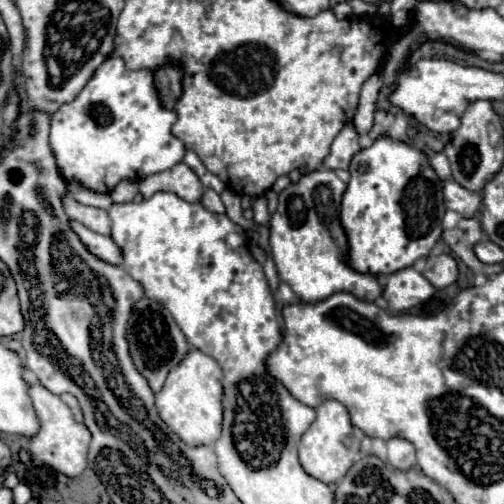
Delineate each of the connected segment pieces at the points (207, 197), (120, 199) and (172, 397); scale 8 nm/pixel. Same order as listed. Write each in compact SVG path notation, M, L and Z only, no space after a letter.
M206 189L206 191L204 191L200 203L202 203L208 211L212 211L212 213L226 213L226 207L224 207L220 195L218 195L216 191L212 191L212 189Z
M124 179L110 191L110 197L114 203L130 203L136 193L138 193L138 183Z
M192 349L184 363L170 371L162 391L156 395L156 407L160 419L176 433L186 445L214 445L220 439L222 431L222 371L220 365L204 355L202 351Z

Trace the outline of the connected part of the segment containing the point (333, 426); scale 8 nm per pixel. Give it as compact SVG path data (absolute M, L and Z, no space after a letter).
M334 399L324 401L320 407L316 407L316 419L304 431L298 445L302 469L322 483L336 483L352 467L358 451L360 451L360 441L354 437L354 427L350 423L346 407Z

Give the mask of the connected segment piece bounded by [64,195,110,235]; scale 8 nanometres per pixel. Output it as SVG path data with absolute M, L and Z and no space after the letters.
M72 195L64 197L64 211L68 213L70 219L82 223L84 227L88 227L96 233L102 233L102 235L110 235L110 219L108 219L106 211L80 205L78 201L74 201Z

